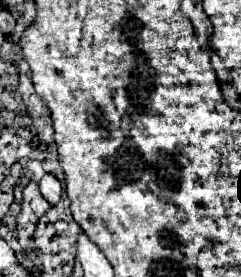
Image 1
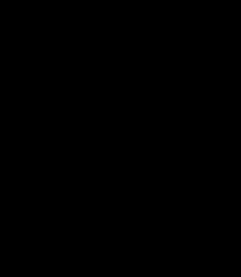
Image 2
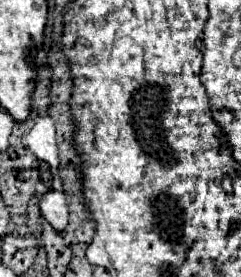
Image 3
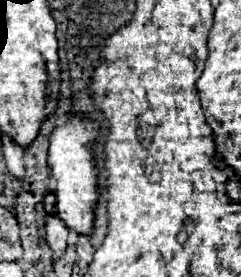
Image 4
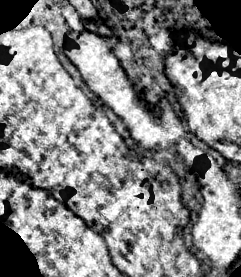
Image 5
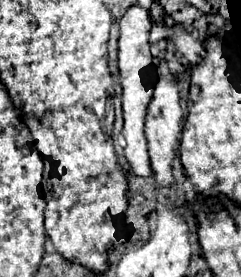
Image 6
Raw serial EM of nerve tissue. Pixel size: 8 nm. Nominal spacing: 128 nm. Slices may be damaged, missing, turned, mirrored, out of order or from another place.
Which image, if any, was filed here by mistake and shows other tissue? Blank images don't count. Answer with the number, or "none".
none

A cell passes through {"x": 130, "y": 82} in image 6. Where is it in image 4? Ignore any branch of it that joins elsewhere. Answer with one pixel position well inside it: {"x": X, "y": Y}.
{"x": 70, "y": 161}

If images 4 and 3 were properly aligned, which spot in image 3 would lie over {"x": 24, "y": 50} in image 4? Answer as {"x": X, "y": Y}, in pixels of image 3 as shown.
{"x": 23, "y": 49}

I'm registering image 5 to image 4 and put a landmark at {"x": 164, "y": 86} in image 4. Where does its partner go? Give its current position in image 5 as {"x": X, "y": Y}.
{"x": 126, "y": 207}

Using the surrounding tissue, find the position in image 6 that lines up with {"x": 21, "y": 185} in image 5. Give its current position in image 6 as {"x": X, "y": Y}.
{"x": 11, "y": 124}

